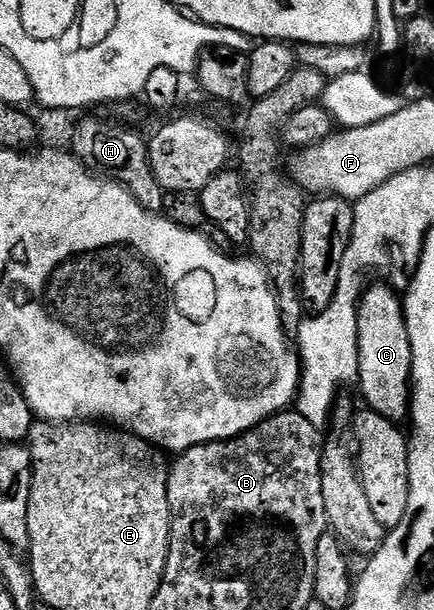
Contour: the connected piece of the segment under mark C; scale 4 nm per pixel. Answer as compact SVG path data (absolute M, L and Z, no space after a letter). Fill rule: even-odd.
M375 283L361 294L358 303L358 379L356 388L362 392L365 408L384 415L395 423L409 418L412 413L412 343L406 326L404 301L394 289L385 283Z

